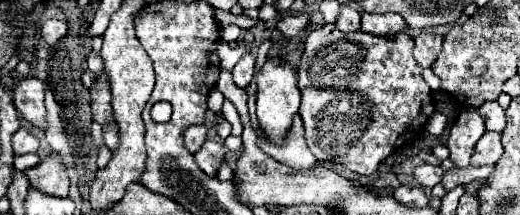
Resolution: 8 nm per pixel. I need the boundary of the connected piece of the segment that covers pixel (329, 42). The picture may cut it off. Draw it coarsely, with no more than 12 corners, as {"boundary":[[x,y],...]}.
{"boundary":[[322,25],[298,115],[318,161],[372,175],[422,133],[408,33]]}

